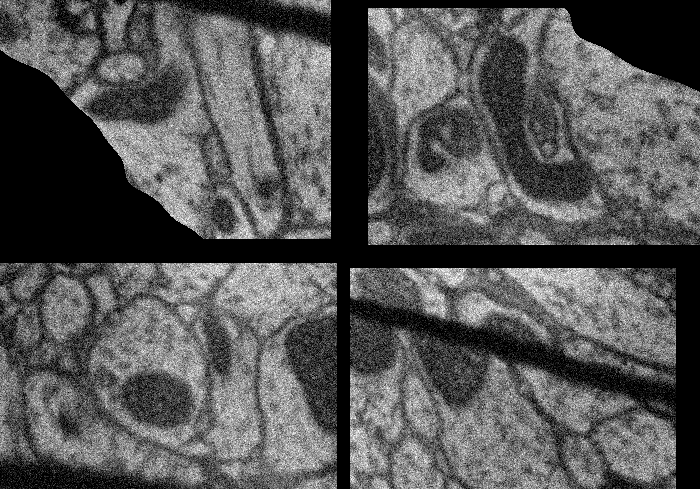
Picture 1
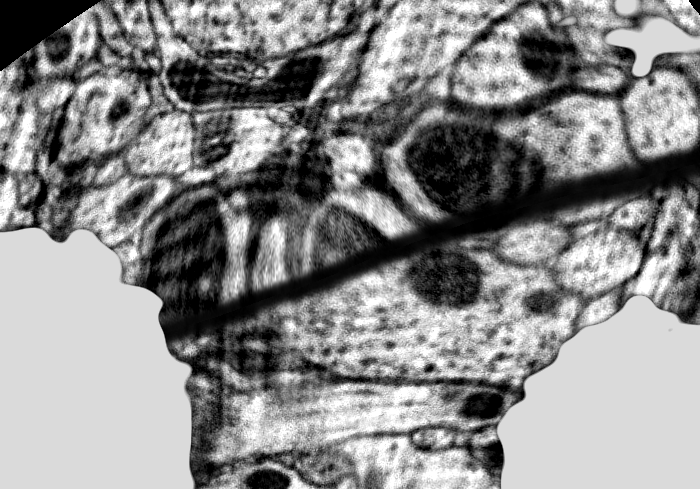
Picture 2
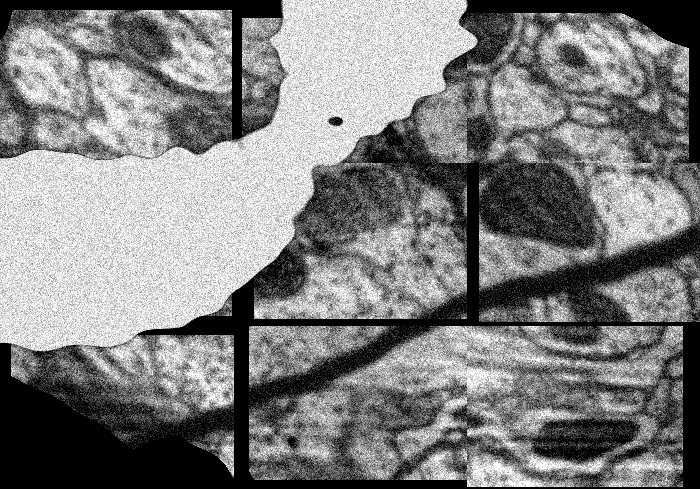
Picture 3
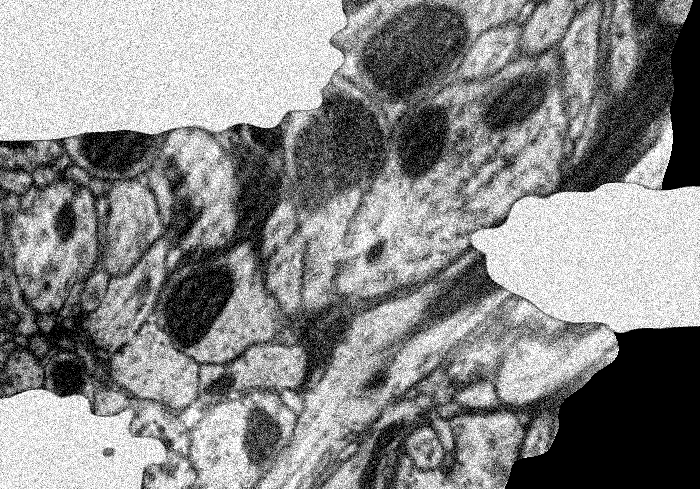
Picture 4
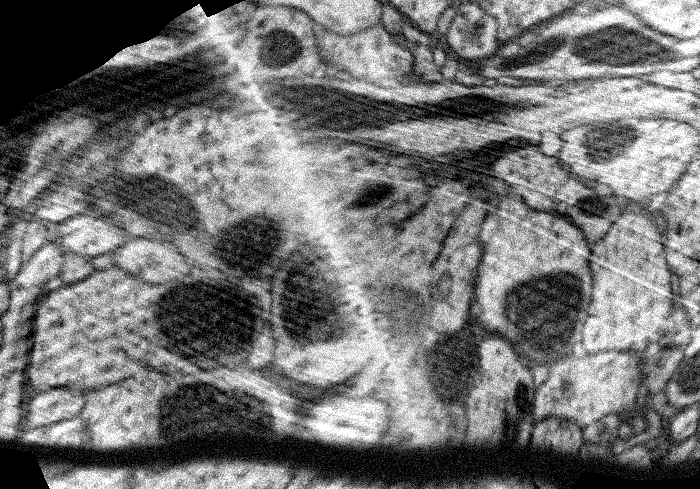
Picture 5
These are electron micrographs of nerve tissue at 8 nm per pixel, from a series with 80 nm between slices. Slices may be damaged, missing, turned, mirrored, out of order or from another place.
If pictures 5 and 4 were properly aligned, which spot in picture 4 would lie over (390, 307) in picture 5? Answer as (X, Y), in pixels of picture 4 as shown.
(321, 189)

